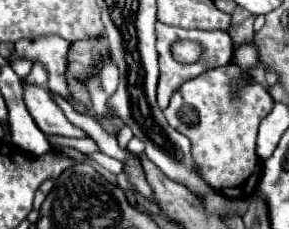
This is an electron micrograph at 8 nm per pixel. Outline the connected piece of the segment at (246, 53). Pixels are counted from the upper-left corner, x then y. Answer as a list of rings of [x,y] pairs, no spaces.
[[[247,43],[239,51],[235,51],[235,59],[233,61],[243,69],[243,73],[247,73],[247,67],[253,65],[257,59],[259,59],[259,55],[257,55],[255,43]]]

